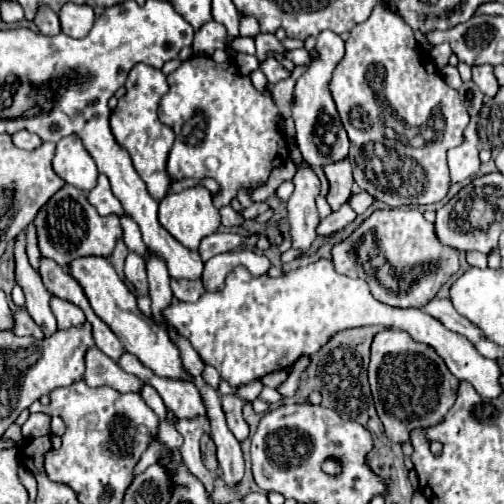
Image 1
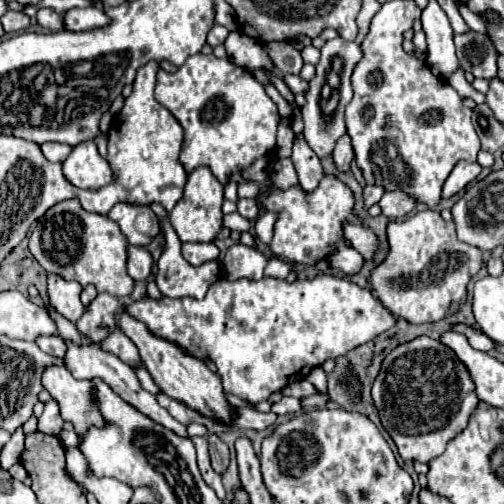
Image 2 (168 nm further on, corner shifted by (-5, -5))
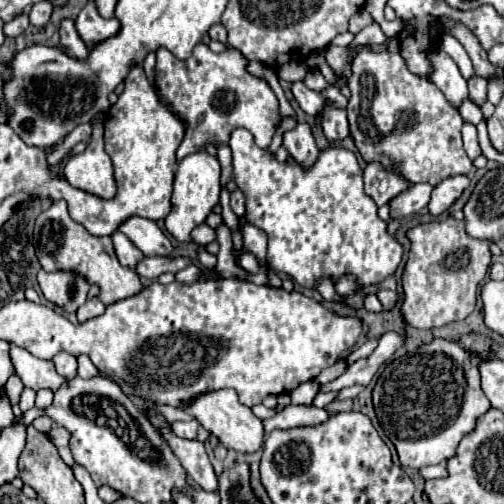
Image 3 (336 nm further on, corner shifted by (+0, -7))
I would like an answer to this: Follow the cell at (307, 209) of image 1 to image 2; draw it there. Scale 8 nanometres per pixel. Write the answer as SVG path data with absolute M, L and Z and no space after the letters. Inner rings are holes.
M303 134L295 136L291 160L299 174L299 186L307 192L315 190L315 186L319 186L319 178L323 178L323 168L321 168L319 156L309 148Z

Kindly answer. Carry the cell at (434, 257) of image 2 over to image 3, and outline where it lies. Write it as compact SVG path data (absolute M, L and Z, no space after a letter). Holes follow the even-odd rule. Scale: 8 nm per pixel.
M442 220L442 222L422 222L406 232L410 240L408 260L402 272L404 300L400 306L402 320L414 328L440 328L456 320L464 320L476 306L476 288L486 276L492 254L486 240L474 240L464 230L464 220Z

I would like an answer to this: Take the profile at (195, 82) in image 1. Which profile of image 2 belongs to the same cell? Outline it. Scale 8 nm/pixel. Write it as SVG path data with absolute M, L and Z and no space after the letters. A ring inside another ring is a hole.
M199 52L187 58L173 74L159 70L155 98L185 130L179 156L185 172L191 172L197 166L209 166L219 182L227 184L227 176L231 172L241 172L257 158L275 152L279 124L275 102L249 70L239 68L227 58Z

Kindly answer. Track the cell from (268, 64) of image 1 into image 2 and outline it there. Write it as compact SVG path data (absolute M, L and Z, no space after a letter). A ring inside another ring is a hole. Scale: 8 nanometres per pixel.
M287 74L285 76L285 84L291 88L293 94L305 94L309 90L309 84L301 78L301 76L293 76L293 74Z

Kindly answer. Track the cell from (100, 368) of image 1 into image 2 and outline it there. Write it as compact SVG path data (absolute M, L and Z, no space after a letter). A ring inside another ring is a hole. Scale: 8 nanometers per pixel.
M69 342L69 344L67 344L65 366L67 366L69 372L71 372L75 378L79 378L79 380L83 380L83 378L87 378L87 380L91 380L91 378L103 378L125 402L129 402L131 406L135 406L139 412L143 412L145 416L149 416L149 418L155 420L157 424L161 424L161 426L173 430L177 436L189 438L187 428L185 428L183 424L179 424L165 408L161 408L159 402L157 402L157 398L155 398L153 394L149 394L147 390L141 388L141 384L139 384L135 372L131 370L131 366L127 366L125 362L119 362L119 358L115 358L113 354L103 354L103 350L99 350L99 346L95 346L95 344L91 344L91 346L77 346L77 344L71 344L71 342Z

